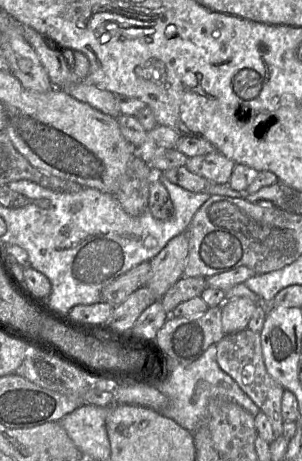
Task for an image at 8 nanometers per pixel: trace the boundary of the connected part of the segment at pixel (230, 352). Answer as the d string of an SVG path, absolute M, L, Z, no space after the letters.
M245 329L236 333L226 334L216 343L216 360L219 367L239 385L268 417L274 437L281 437L284 423L281 414L281 403L285 389L266 370L260 333Z

